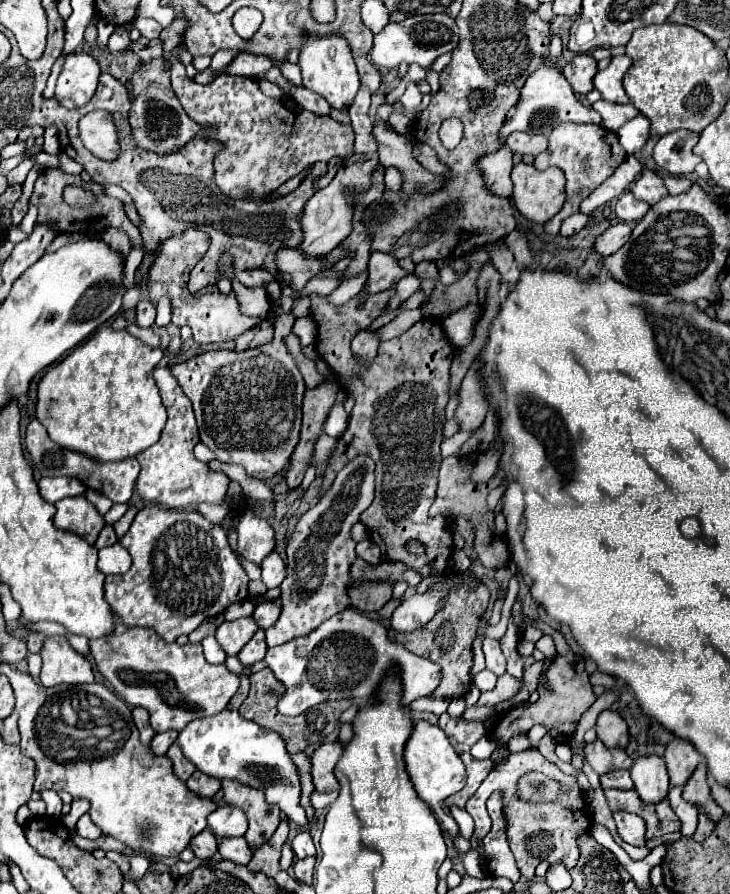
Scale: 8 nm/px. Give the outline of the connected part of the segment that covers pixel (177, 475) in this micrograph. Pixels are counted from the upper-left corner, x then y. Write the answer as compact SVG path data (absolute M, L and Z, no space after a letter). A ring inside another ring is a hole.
M157 367L153 371L153 379L167 409L167 423L159 441L137 455L137 461L141 463L141 473L137 479L139 495L145 501L157 503L165 509L187 509L197 503L223 503L229 477L221 471L213 471L207 463L201 463L193 455L193 447L199 443L199 433L191 401L185 397L181 385L167 367Z

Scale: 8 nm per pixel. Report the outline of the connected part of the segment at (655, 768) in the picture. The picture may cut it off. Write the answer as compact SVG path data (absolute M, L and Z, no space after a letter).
M659 755L639 757L631 769L635 791L645 803L663 801L669 791L669 771Z

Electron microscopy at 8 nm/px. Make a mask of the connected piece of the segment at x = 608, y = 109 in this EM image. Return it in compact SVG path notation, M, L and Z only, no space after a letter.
M605 99L593 103L593 109L595 109L597 113L601 113L603 125L605 125L605 129L609 129L609 131L617 131L623 123L627 123L629 119L633 119L633 117L639 115L639 111L637 111L631 103L619 105L619 103L609 103L609 101L605 101Z

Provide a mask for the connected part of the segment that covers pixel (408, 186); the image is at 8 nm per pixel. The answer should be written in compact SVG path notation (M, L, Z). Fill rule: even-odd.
M377 125L373 129L373 135L377 139L379 157L383 167L397 167L403 180L402 188L407 196L411 196L416 189L423 193L439 191L445 181L437 175L427 173L427 169L421 169L413 157L413 147L405 139L405 135L395 133L393 129L387 129L383 125Z

